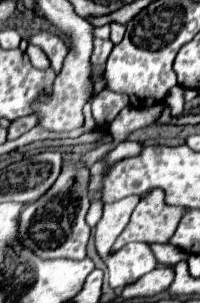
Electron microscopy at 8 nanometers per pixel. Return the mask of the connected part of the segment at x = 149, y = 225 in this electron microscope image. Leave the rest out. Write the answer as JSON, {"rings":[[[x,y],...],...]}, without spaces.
{"rings":[[[164,190],[148,192],[134,208],[130,222],[114,242],[112,252],[128,242],[168,242],[184,212],[184,206],[166,204]]]}

